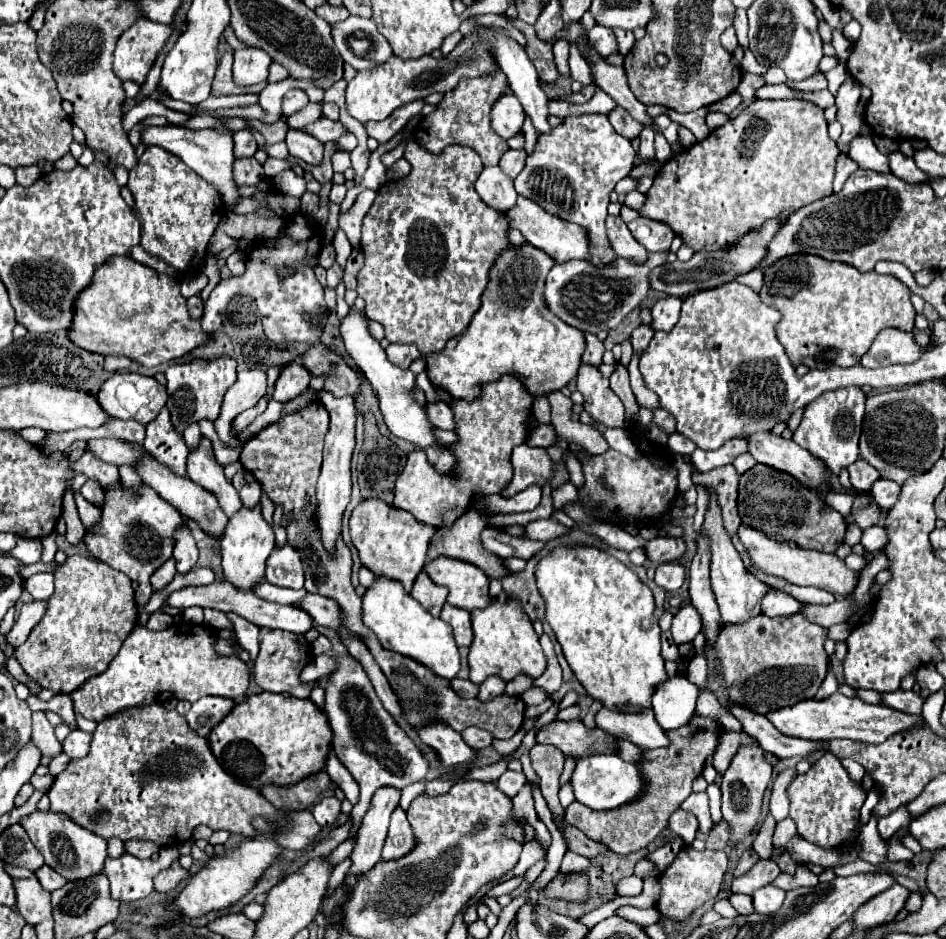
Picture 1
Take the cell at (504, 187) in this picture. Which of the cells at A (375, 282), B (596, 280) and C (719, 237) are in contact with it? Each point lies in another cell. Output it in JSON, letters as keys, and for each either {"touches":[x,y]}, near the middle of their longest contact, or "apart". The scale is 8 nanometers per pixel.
{"A":{"touches":[480,195]},"B":"apart","C":"apart"}

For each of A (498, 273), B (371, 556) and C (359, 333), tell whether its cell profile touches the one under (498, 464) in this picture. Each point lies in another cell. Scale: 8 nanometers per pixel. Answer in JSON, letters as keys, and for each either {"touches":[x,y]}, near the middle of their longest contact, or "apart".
{"A":{"touches":[496,381]},"B":{"touches":[413,516]},"C":{"touches":[435,469]}}

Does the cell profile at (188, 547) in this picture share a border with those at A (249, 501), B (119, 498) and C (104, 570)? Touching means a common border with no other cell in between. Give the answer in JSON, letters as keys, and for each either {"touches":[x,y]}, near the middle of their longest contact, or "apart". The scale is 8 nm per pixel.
{"A":"apart","B":{"touches":[175,539]},"C":"apart"}

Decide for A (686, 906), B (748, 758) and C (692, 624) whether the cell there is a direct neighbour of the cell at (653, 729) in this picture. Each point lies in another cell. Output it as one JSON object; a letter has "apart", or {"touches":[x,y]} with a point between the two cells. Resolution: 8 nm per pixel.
{"A":"apart","B":"apart","C":"apart"}

